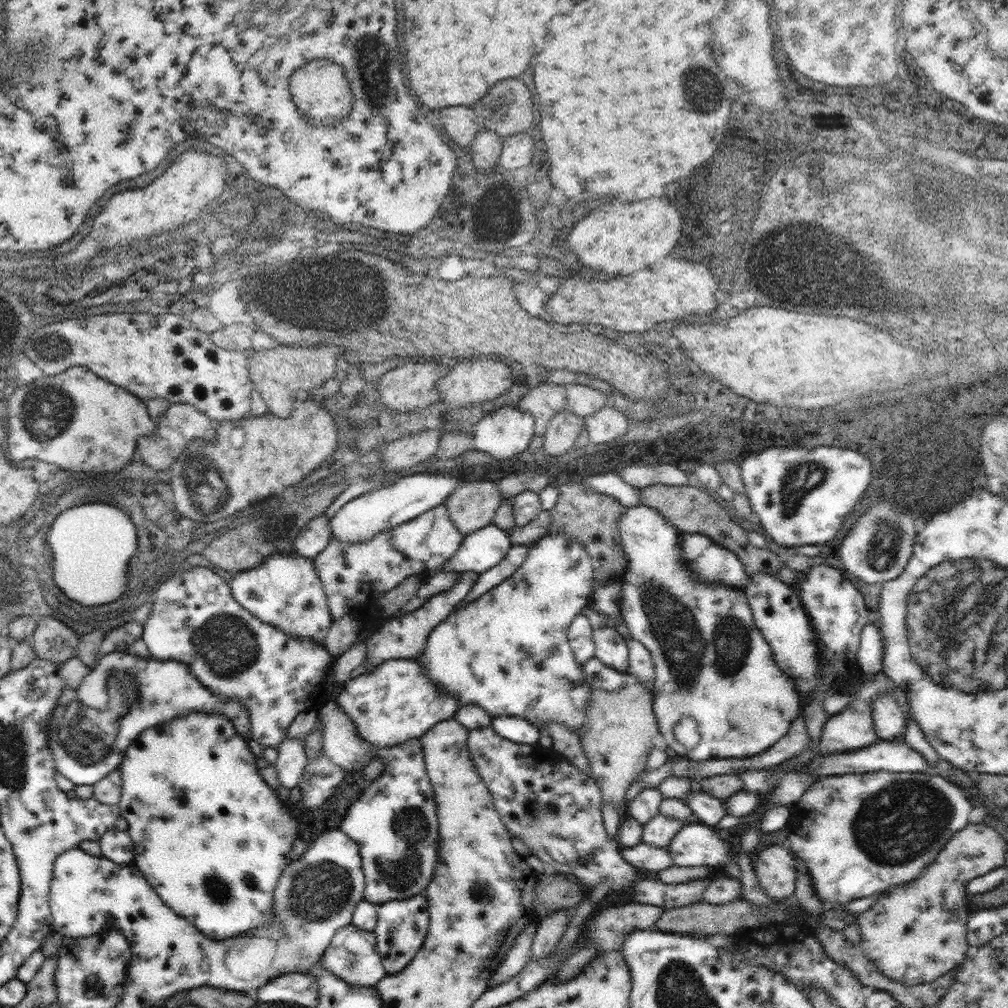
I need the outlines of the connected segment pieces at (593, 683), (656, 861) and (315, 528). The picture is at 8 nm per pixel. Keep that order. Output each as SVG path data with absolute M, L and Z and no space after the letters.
M593 656L591 660L587 660L583 664L583 680L595 692L609 692L609 694L615 692L617 694L625 688L625 680L629 680L629 678L627 678L627 674L607 668Z
M639 842L631 848L621 848L621 856L631 866L637 866L639 870L645 870L651 874L655 874L663 868L671 868L675 864L669 848L661 848L661 846L653 846L653 844L645 844L645 842Z
M319 516L309 520L307 526L297 534L297 538L293 540L293 554L299 554L307 560L315 560L329 542L331 542L329 520L325 516Z

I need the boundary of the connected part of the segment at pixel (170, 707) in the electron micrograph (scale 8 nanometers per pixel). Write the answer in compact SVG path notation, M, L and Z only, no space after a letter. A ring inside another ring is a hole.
M111 652L103 656L97 666L83 676L79 686L75 690L63 688L63 694L57 704L57 712L53 712L51 724L49 724L49 750L55 762L55 770L63 774L67 780L71 780L75 786L77 784L95 784L101 778L105 778L111 770L119 768L127 746L131 746L137 738L139 732L145 732L153 728L155 724L161 722L171 722L175 718L191 716L191 712L205 712L205 714L215 714L227 710L221 702L217 702L191 674L187 664L167 660L141 660L135 654L121 654L121 652ZM71 704L77 704L75 710L69 710Z

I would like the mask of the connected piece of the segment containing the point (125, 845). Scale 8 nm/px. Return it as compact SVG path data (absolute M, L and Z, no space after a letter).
M113 828L113 830L103 832L103 836L97 842L101 846L101 856L113 860L115 864L129 866L135 862L133 842L131 842L131 836L127 832Z

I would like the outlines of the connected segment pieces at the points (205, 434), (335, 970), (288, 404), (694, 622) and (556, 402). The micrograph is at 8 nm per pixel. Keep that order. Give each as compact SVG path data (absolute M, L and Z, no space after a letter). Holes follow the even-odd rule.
M171 404L167 408L165 416L157 424L157 434L151 436L151 438L141 436L137 440L137 452L139 452L139 458L141 458L143 468L149 466L151 470L159 472L159 470L167 470L177 460L177 456L191 442L195 442L195 440L201 440L201 442L205 442L209 446L215 446L215 440L217 440L215 422L209 420L203 412L199 412L195 406L189 406L189 404Z
M353 922L345 928L339 928L339 932L335 932L335 936L331 938L329 946L323 952L321 966L323 966L325 972L333 974L335 978L341 978L343 982L347 982L351 986L369 988L369 986L379 984L379 980L383 980L387 976L387 972L381 966L381 956L377 952L375 934L357 928Z
M277 346L267 352L255 352L247 358L249 378L253 388L261 392L263 402L267 404L269 414L279 418L289 418L295 408L297 400L305 400L309 392L323 386L331 380L337 372L337 356L331 348L291 348L291 346Z
M647 504L625 508L619 520L619 536L627 558L619 608L631 640L639 640L651 652L655 664L653 716L667 748L675 750L677 756L689 756L697 762L723 758L747 760L767 752L785 736L799 710L803 710L803 702L791 682L775 668L769 646L753 626L745 592L723 584L695 582L691 570L681 560L681 538L675 526Z
M543 384L529 388L529 392L519 400L517 410L527 412L535 418L535 436L545 436L549 420L555 418L555 414L565 410L565 386L563 384ZM535 404L547 404L543 408L537 408Z

